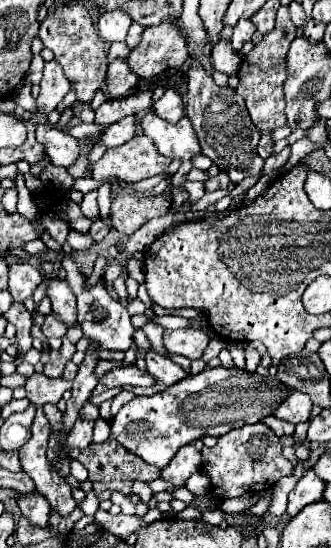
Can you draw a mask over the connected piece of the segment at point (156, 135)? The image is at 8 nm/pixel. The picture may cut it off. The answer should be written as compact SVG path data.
M148 112L140 118L140 128L142 128L144 136L148 136L156 144L158 152L162 152L168 158L182 160L178 174L172 178L172 186L182 190L186 174L192 170L190 158L200 152L198 138L196 138L196 132L194 132L188 116L184 114L184 118L180 122L172 124L172 122L164 122L154 112Z

